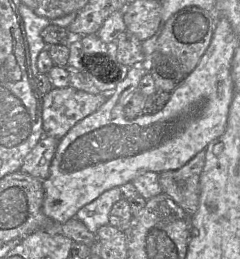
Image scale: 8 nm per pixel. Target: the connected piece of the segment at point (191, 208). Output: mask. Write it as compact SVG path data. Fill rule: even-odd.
M202 150L180 169L157 173L163 193L190 216L198 210L199 180L205 159L205 151Z

